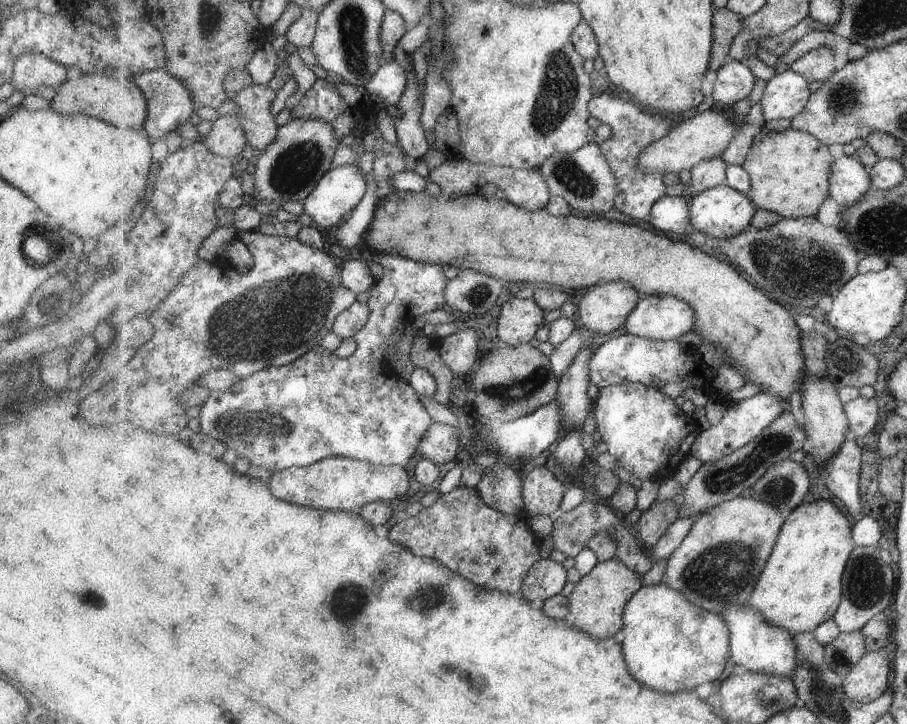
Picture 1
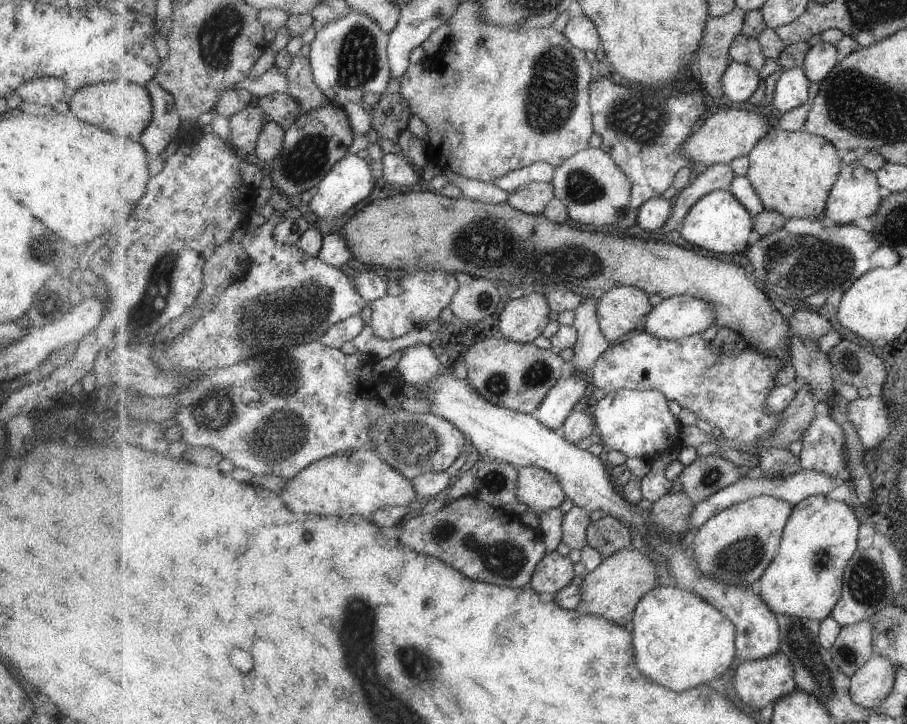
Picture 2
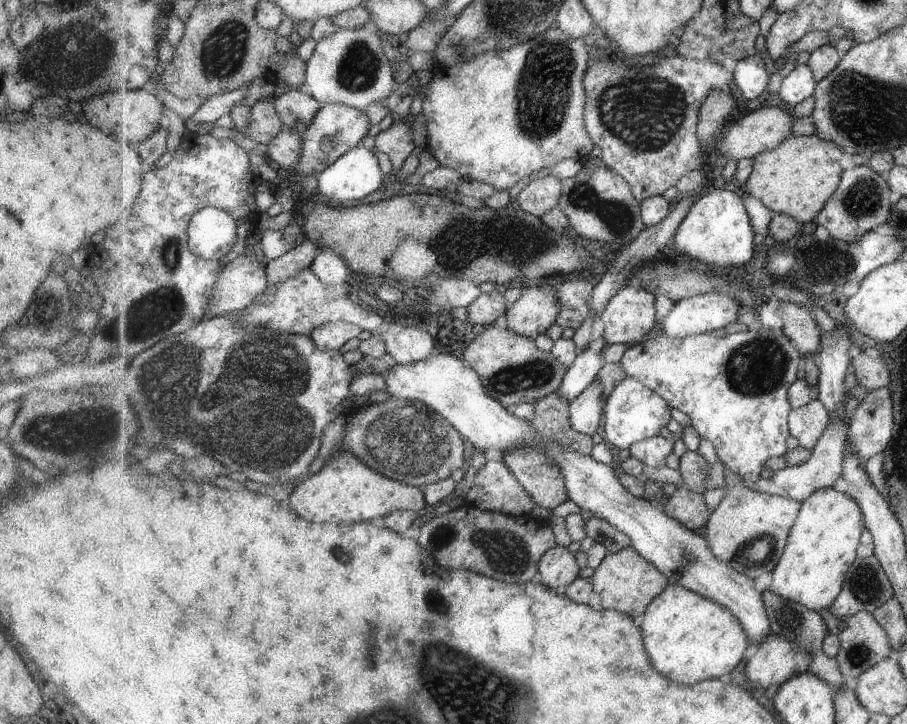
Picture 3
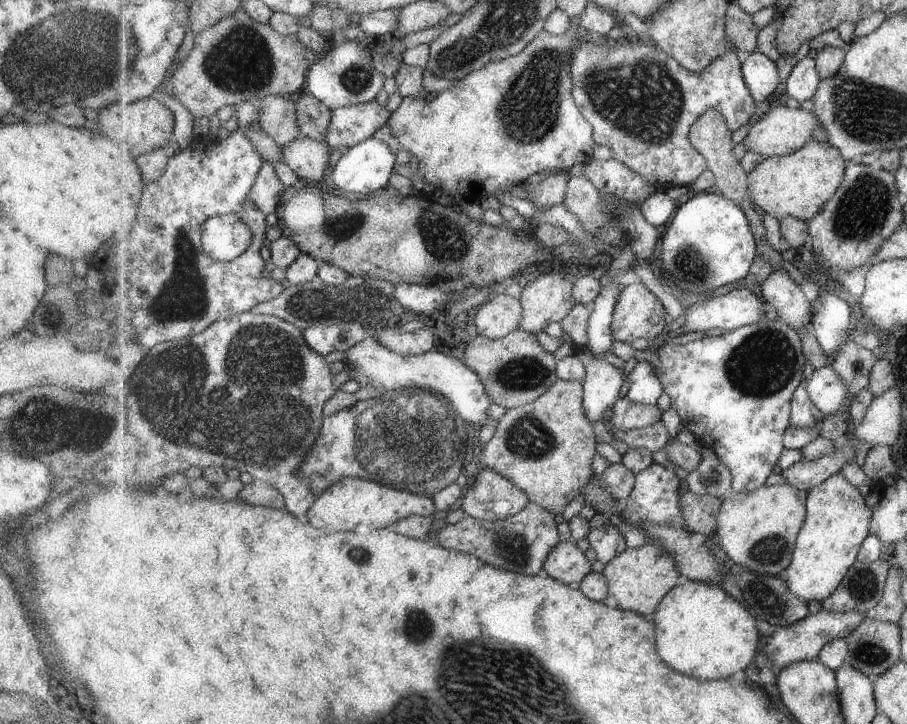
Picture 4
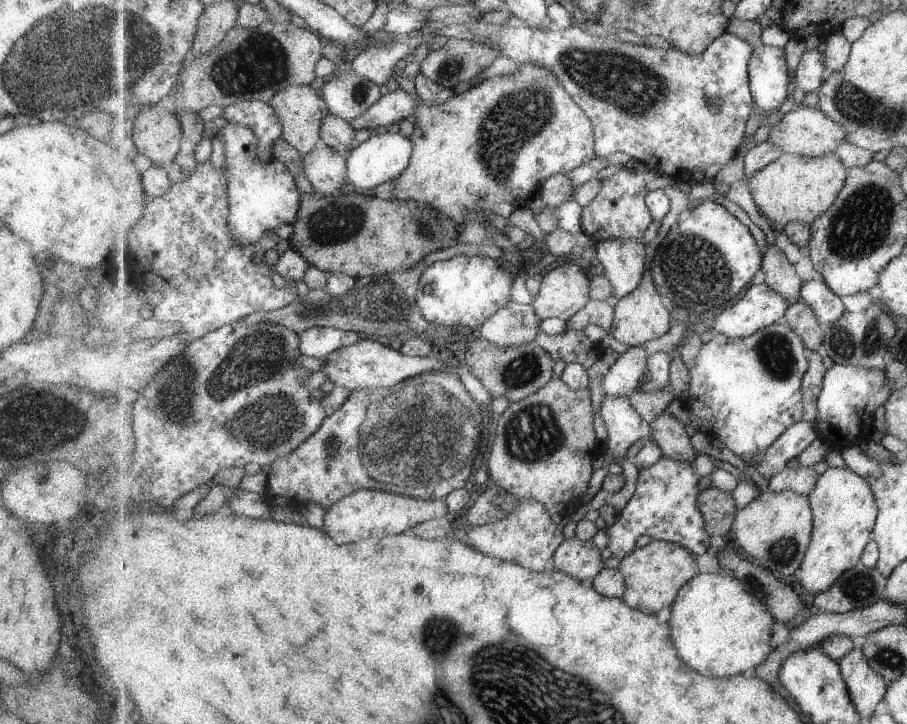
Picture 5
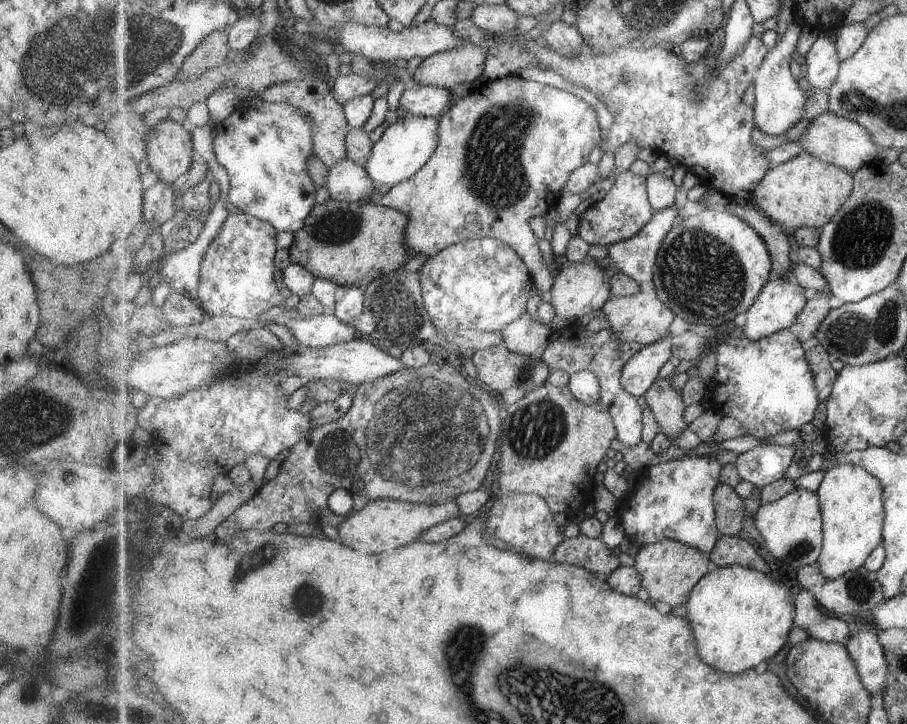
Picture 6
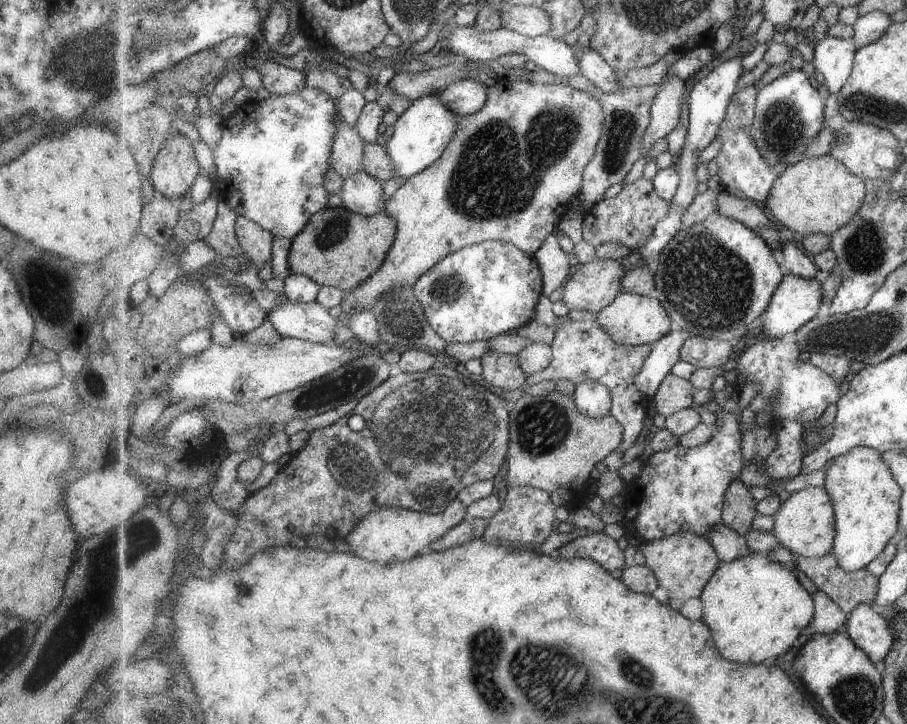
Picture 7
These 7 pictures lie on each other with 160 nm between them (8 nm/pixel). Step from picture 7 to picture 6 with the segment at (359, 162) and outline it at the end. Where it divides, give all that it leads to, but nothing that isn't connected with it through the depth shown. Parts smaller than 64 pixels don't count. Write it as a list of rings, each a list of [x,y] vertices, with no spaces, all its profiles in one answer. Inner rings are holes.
[[[321,74],[305,78],[305,80],[275,84],[271,88],[265,88],[260,94],[266,102],[291,104],[291,106],[301,108],[307,114],[313,128],[314,155],[321,158],[328,168],[347,159],[347,134],[352,128],[347,122],[343,106],[339,104],[338,98],[333,93],[332,86],[333,83]]]

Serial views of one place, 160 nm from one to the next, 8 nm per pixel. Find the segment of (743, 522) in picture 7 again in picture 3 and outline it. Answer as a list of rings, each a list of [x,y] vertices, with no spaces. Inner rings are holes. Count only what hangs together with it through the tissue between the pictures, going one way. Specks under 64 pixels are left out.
[[[687,487],[678,489],[669,497],[665,512],[687,528],[694,531],[703,531],[712,511],[705,504],[703,493],[693,492]]]

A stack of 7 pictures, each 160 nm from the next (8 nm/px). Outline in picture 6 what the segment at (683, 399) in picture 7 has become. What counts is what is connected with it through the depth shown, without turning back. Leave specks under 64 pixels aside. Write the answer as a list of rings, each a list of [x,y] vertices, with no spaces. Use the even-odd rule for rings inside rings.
[[[658,379],[654,387],[647,390],[643,402],[650,407],[659,432],[663,432],[671,442],[683,436],[688,426],[687,406],[683,400],[682,390],[675,386],[672,379]]]

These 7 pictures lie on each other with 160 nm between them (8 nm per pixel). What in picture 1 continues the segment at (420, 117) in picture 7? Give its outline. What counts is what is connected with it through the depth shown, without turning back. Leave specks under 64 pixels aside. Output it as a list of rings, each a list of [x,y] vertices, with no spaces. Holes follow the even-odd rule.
[[[355,164],[337,166],[328,170],[325,176],[320,178],[319,184],[315,187],[315,190],[303,201],[304,211],[311,216],[312,224],[319,225],[319,228],[335,228],[337,224],[341,224],[346,218],[347,214],[351,214],[354,208],[362,202],[364,196],[368,191],[368,182],[363,175],[363,171]]]

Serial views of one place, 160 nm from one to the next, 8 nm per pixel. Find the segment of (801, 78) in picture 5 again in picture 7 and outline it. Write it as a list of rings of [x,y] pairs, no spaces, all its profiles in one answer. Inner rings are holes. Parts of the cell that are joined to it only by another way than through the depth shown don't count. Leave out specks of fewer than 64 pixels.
[[[826,35],[813,49],[816,80],[823,82],[831,94],[838,94],[855,68],[855,40]]]

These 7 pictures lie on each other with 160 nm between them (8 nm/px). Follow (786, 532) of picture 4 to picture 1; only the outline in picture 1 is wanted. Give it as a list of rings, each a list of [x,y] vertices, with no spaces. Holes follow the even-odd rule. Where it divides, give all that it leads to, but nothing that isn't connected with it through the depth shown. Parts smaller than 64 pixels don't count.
[[[735,497],[699,515],[691,534],[668,558],[664,584],[685,593],[687,598],[706,611],[723,614],[731,605],[749,605],[753,591],[778,542],[786,518],[779,505],[759,497]]]

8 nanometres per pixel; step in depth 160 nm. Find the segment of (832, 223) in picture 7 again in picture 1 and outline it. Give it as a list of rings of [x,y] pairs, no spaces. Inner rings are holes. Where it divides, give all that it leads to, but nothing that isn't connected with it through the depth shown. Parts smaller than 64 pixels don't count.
[[[792,126],[784,131],[765,128],[759,132],[743,166],[752,178],[749,197],[758,207],[752,225],[759,230],[775,226],[782,218],[817,216],[822,204],[830,197],[830,178],[835,161],[827,145],[810,132]]]

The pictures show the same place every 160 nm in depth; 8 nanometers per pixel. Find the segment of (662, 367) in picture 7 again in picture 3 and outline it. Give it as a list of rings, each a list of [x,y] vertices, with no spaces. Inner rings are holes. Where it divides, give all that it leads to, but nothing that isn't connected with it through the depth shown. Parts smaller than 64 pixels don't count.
[[[597,379],[570,402],[572,427],[589,436],[602,433],[605,407],[605,388]]]

